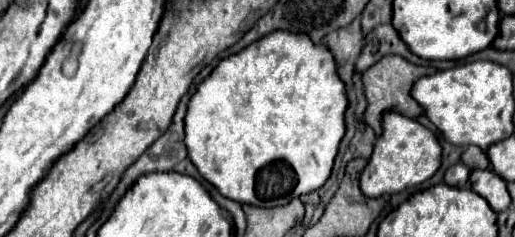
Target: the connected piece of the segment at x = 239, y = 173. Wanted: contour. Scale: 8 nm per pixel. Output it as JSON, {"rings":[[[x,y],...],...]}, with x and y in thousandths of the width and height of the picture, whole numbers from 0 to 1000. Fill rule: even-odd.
{"rings":[[[524,139],[524,156],[509,156],[509,173],[493,173],[489,190],[470,207],[466,224],[427,257],[419,274],[419,291],[408,308],[408,325],[388,350],[388,367],[381,376],[381,392],[373,401],[373,418],[365,435],[365,477],[357,494],[357,519],[361,519],[357,603],[365,620],[365,662],[384,705],[392,747],[400,764],[408,764],[435,831],[462,848],[462,857],[497,865],[497,873],[540,873],[540,865],[563,857],[571,831],[583,831],[590,814],[606,814],[633,772],[633,755],[641,747],[660,595],[672,561],[672,519],[668,519],[672,451],[676,451],[672,367],[656,325],[656,291],[649,283],[649,232],[641,215],[633,215],[625,181],[610,190],[602,173],[602,156],[583,148],[583,139]]]}

